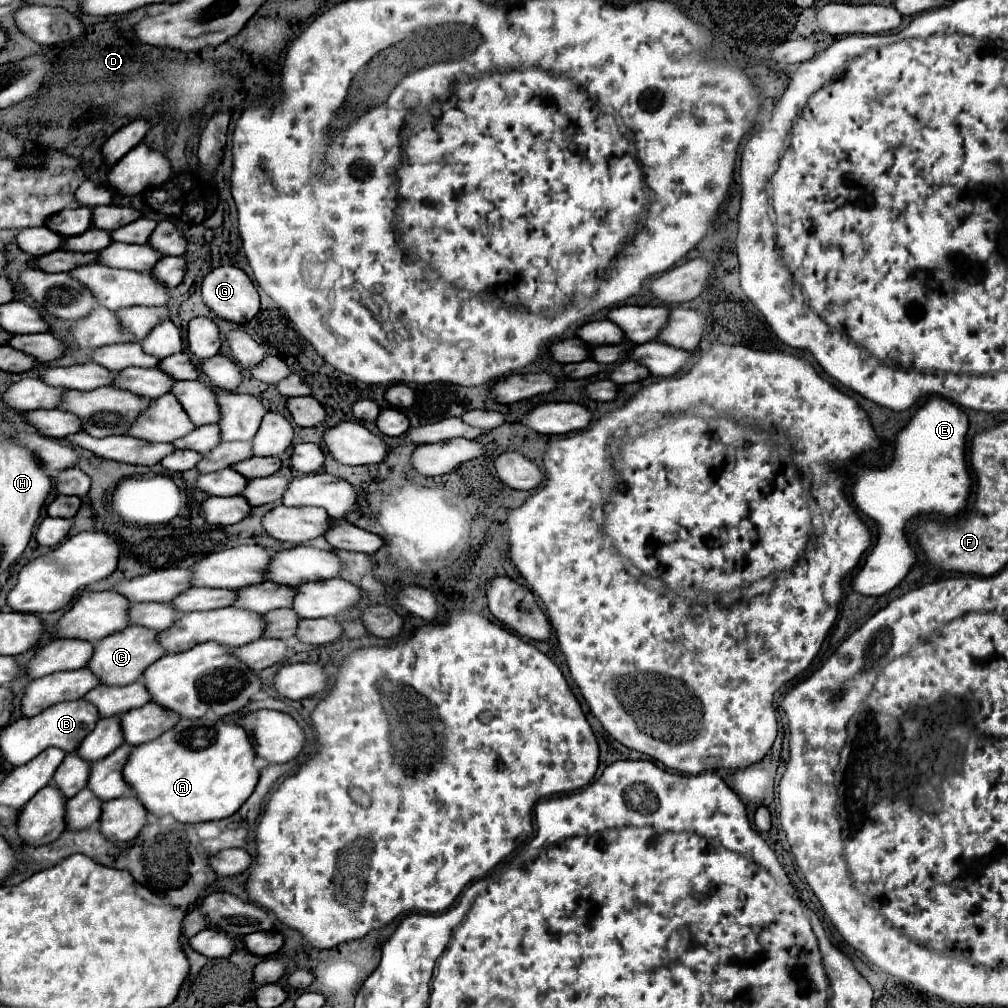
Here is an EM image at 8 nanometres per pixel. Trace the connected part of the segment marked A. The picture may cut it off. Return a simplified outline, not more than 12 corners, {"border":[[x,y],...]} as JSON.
{"border":[[181,720],[123,776],[151,814],[229,818],[255,790],[241,726]]}

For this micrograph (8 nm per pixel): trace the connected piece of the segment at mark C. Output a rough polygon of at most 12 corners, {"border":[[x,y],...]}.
{"border":[[131,624],[97,642],[87,666],[103,684],[133,684],[167,654],[159,632]]}

